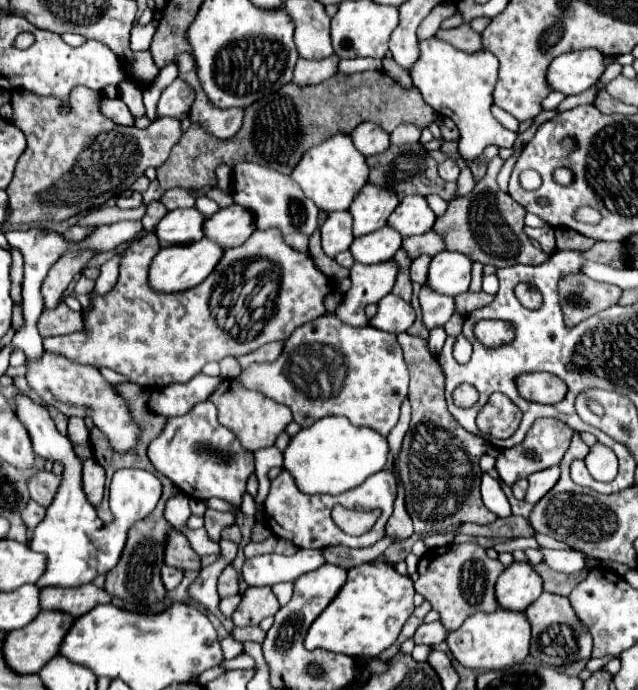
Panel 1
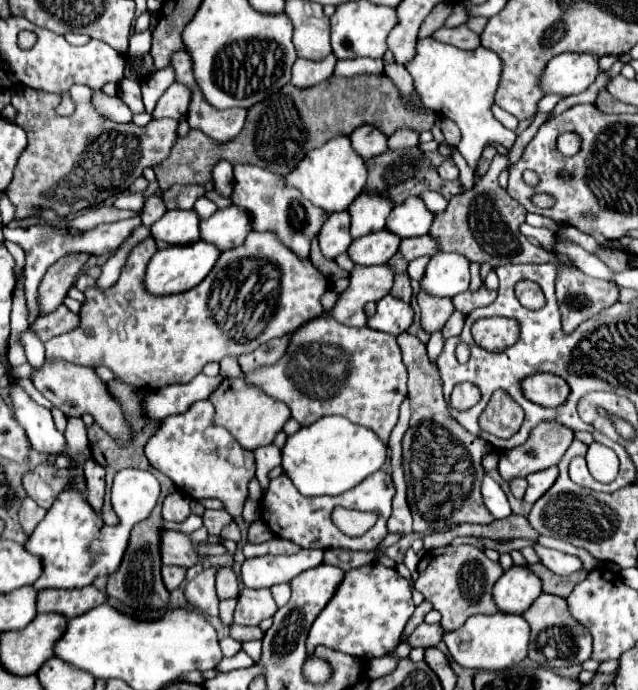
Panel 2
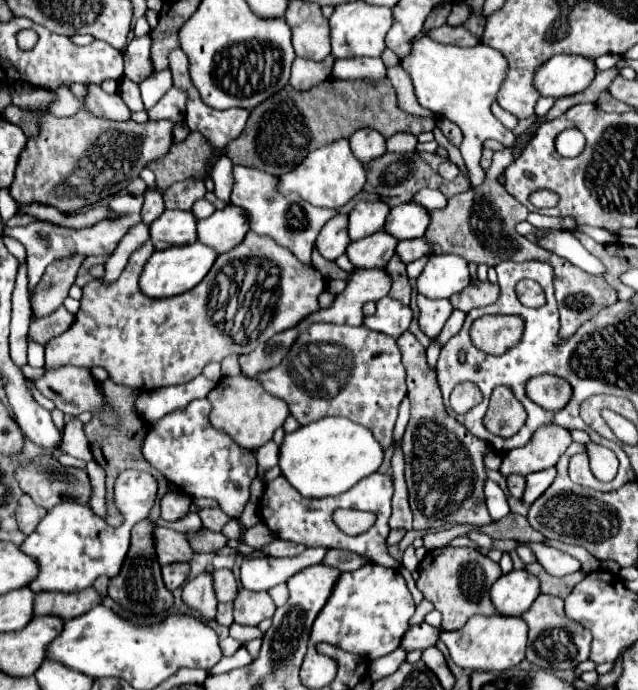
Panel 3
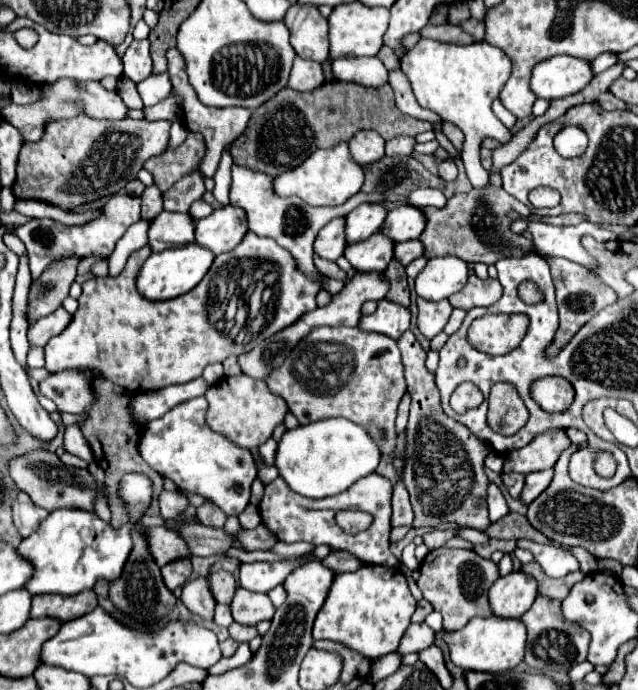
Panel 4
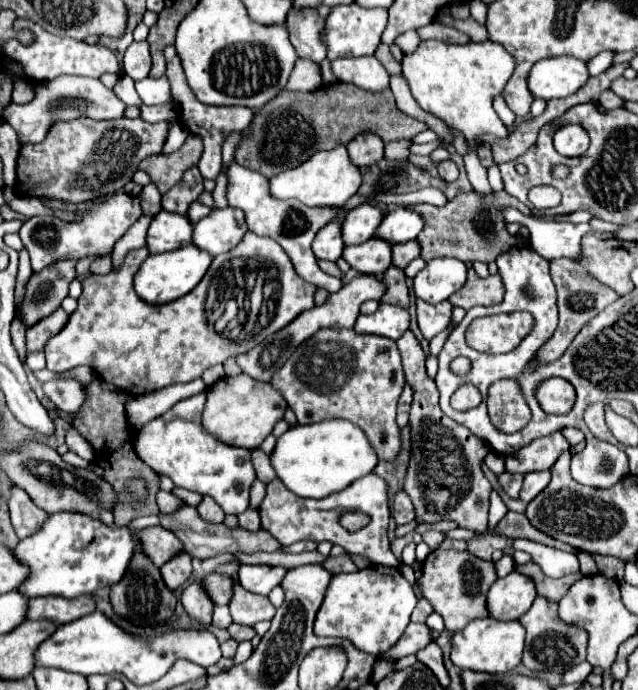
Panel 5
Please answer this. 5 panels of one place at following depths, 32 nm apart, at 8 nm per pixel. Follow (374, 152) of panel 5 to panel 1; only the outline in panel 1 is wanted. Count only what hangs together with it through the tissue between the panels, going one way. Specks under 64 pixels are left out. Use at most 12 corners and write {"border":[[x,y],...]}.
{"border":[[360,124],[352,142],[360,154],[384,152],[388,134],[378,124]]}

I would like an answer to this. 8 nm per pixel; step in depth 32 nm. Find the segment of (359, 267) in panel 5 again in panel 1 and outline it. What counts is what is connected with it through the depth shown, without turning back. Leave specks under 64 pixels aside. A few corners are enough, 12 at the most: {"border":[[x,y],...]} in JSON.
{"border":[[384,226],[354,238],[350,252],[360,264],[388,262],[402,236]]}

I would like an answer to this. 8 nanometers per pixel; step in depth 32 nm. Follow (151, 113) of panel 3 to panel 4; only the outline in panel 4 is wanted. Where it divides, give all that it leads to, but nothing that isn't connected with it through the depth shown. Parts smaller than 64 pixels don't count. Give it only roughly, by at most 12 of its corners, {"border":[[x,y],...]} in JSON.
{"border":[[180,98],[144,108],[144,120],[178,120]]}

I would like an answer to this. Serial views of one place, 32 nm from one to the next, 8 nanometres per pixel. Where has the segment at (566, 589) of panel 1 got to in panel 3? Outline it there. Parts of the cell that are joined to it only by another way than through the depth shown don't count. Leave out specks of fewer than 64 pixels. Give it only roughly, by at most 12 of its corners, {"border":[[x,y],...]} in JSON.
{"border":[[538,562],[526,564],[524,570],[540,580],[542,594],[562,600],[574,584],[584,580],[578,570],[564,578],[548,576]]}

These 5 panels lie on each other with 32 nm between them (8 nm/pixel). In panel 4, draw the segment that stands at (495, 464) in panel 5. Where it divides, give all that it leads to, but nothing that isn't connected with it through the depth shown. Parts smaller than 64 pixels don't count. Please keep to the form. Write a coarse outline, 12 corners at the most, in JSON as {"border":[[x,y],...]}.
{"border":[[490,452],[484,462],[490,470],[502,472],[504,456]]}

